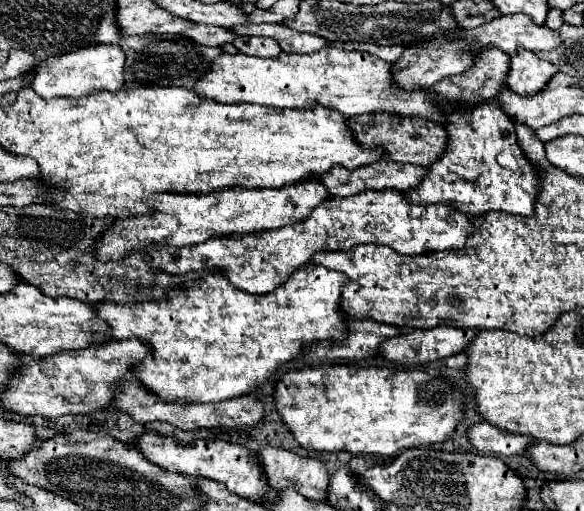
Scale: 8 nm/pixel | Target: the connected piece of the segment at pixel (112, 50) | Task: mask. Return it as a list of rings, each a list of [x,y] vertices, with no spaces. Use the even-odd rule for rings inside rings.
[[[99,43],[97,47],[83,47],[83,51],[71,51],[69,55],[57,55],[47,63],[35,67],[31,87],[43,99],[49,97],[83,97],[91,91],[115,91],[123,87],[125,53],[115,43]]]

